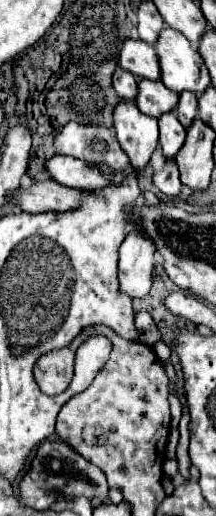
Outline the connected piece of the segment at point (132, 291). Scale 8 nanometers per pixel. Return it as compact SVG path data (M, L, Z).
M127 233L119 249L119 293L131 299L141 299L149 293L155 263L153 255L153 243L149 243L145 235Z

